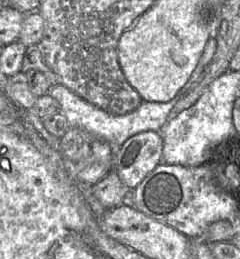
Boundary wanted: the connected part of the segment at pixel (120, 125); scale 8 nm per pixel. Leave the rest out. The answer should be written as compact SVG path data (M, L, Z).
M215 37L209 38L199 62L192 72L190 78L186 84L179 90L178 94L168 102L151 102L143 101L140 105L132 112L123 115L114 115L108 113L95 105L87 102L76 93L68 89L63 84L57 84L52 86L46 94L52 96L59 102L60 111L67 119L69 128L77 127L88 131L96 137L108 142L112 149L112 153L115 154L122 144L131 136L143 132L143 131L157 131L159 132L166 124L168 115L174 106L180 101L180 99L185 95L189 88L198 80L204 68L209 64L215 54L217 48L217 40Z

